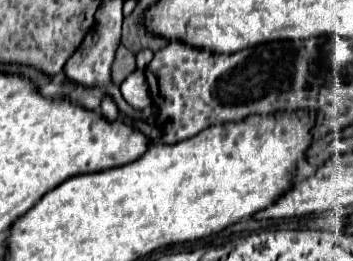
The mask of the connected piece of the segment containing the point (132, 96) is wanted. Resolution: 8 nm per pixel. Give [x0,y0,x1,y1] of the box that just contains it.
[121,70,151,110]

